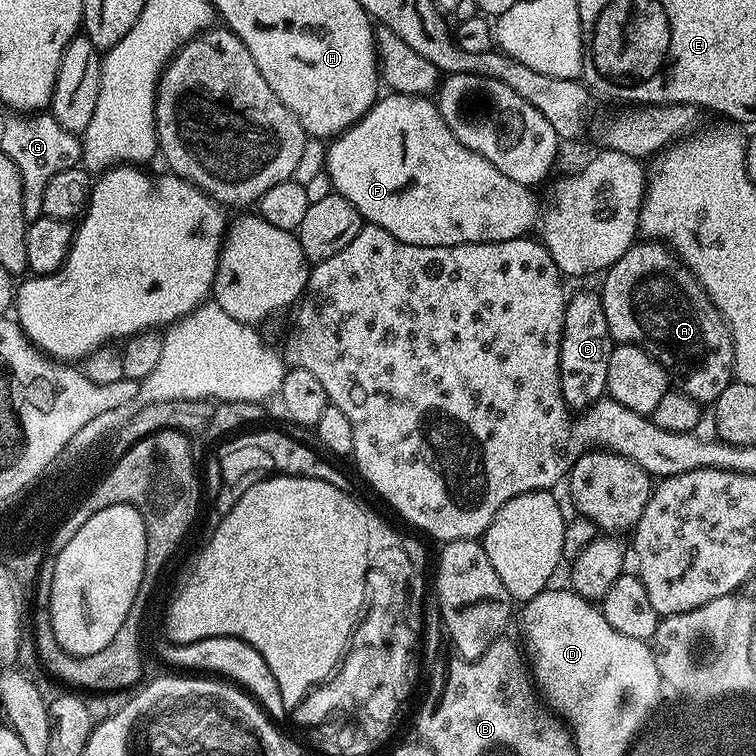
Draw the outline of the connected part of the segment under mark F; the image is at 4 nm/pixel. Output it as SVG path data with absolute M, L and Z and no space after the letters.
M384 94L357 124L331 141L328 176L335 195L346 198L367 223L394 234L398 242L445 248L455 244L493 244L519 240L540 220L540 204L529 185L506 178L482 154L462 146L446 126L439 107L431 99L406 94Z

